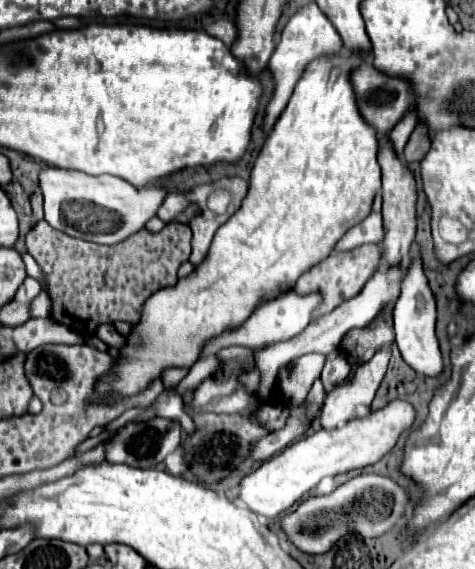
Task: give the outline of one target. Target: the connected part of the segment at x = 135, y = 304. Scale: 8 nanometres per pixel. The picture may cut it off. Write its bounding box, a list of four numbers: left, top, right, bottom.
[26,221,190,335]

